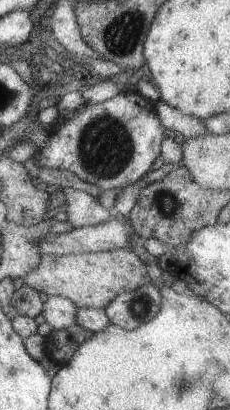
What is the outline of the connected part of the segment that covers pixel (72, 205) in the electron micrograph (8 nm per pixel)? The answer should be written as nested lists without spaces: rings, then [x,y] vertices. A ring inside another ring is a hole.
[[[69,186],[63,187],[60,191],[64,196],[64,212],[67,214],[67,221],[74,229],[94,227],[113,215],[112,211],[103,208],[94,197],[86,192],[72,189]]]

